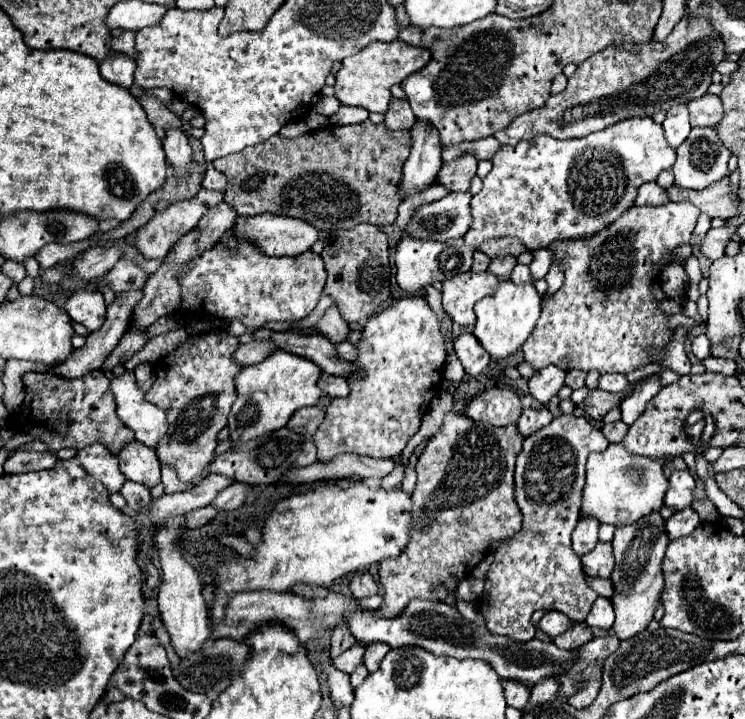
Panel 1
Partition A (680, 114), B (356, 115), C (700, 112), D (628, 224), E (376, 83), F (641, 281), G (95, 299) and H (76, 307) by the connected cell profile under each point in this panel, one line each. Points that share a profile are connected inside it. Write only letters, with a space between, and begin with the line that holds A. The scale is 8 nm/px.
A
B
C
D F
E
G H

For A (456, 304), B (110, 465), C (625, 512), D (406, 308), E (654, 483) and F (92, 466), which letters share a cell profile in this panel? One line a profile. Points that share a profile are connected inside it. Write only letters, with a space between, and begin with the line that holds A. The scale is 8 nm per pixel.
A
B F
C E
D

